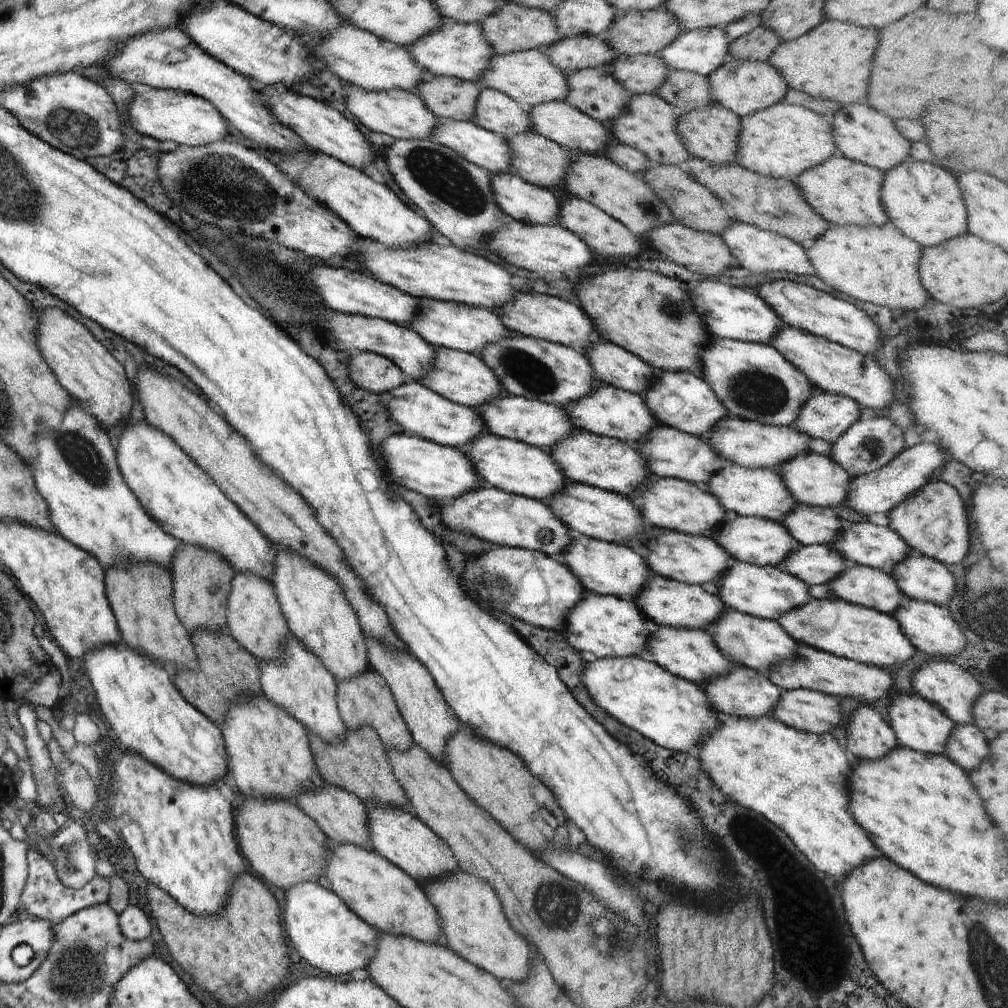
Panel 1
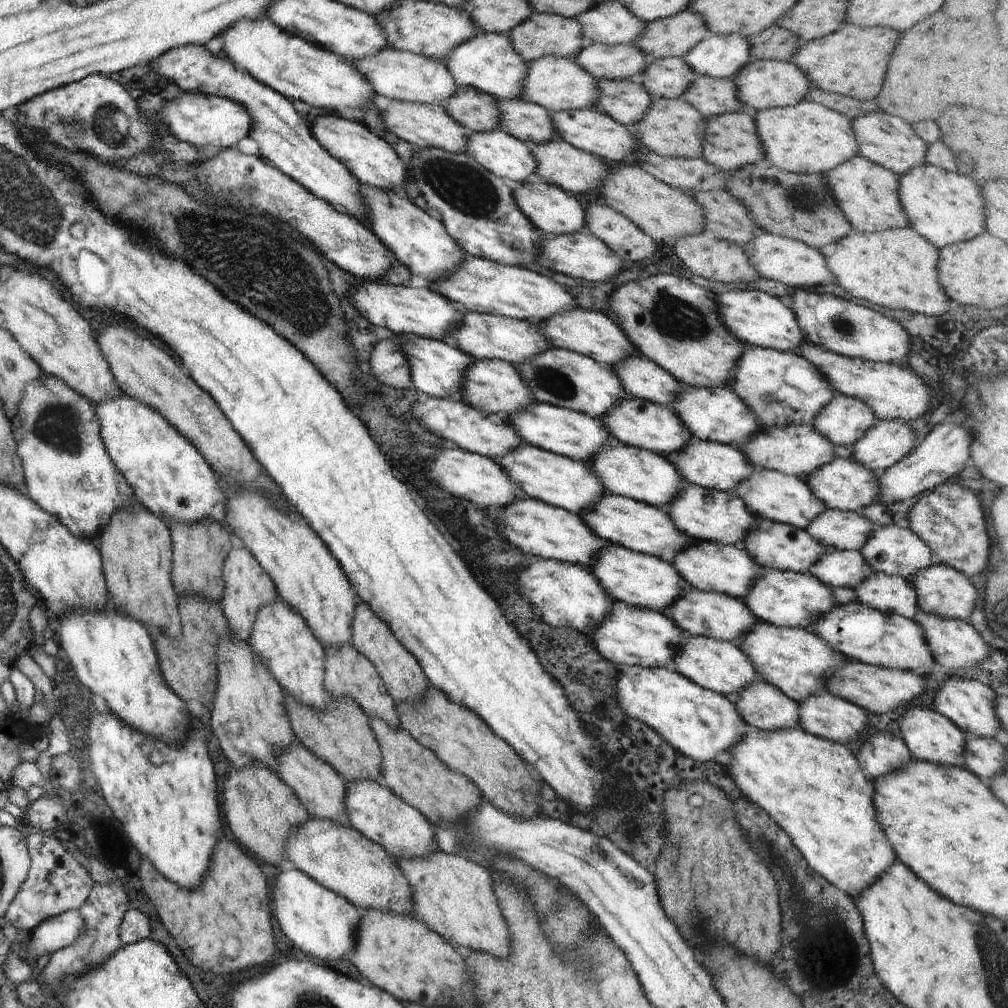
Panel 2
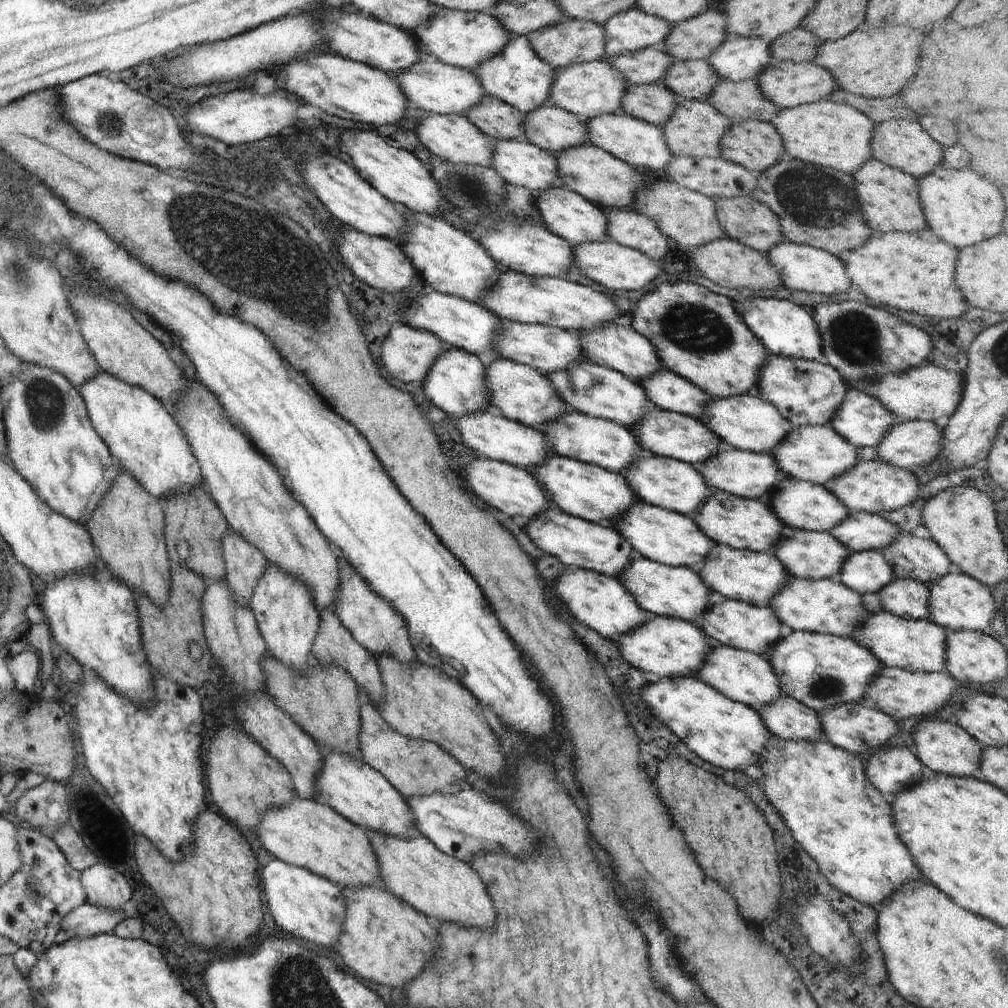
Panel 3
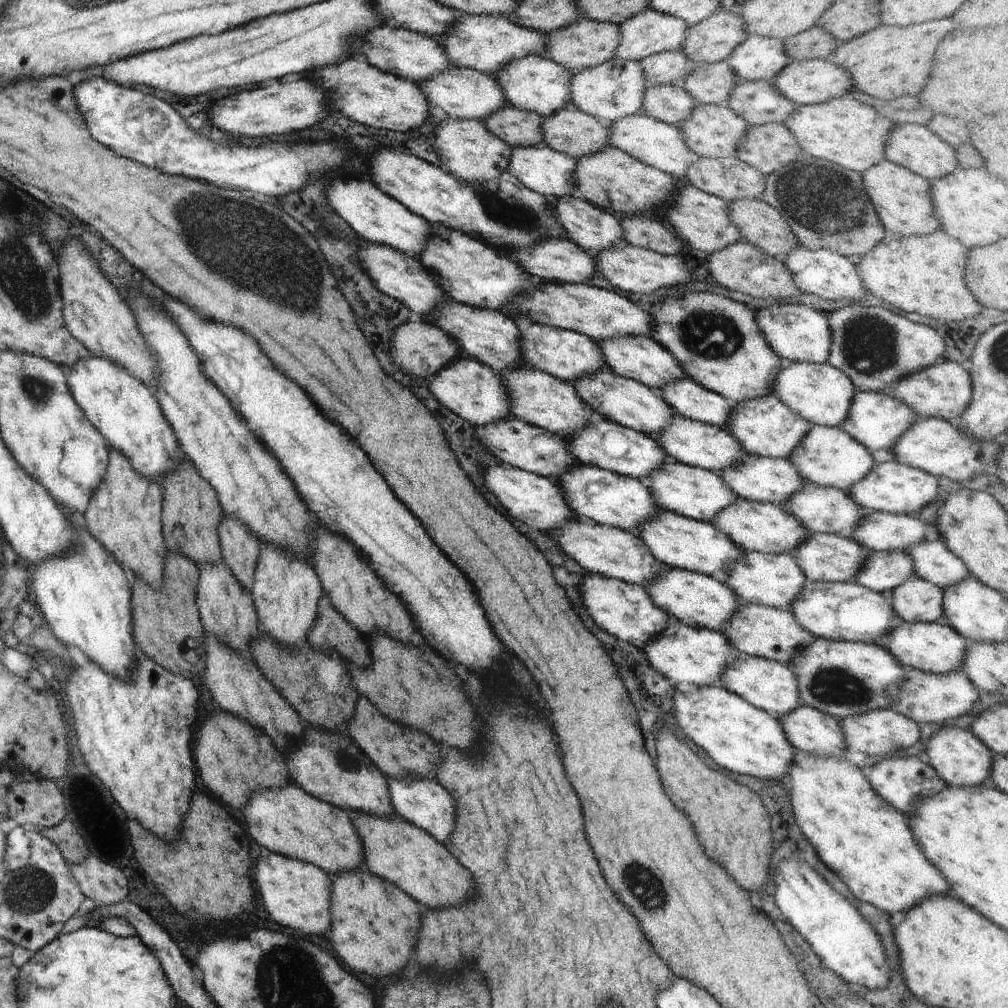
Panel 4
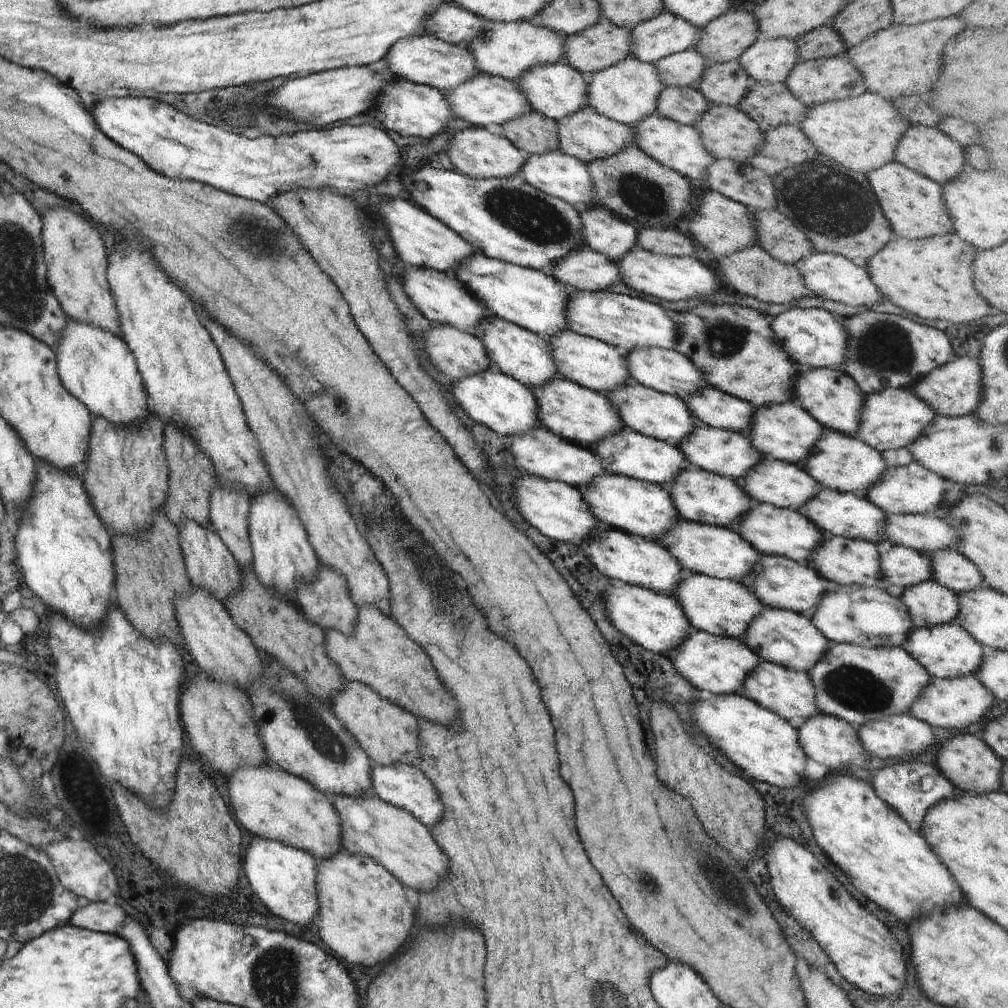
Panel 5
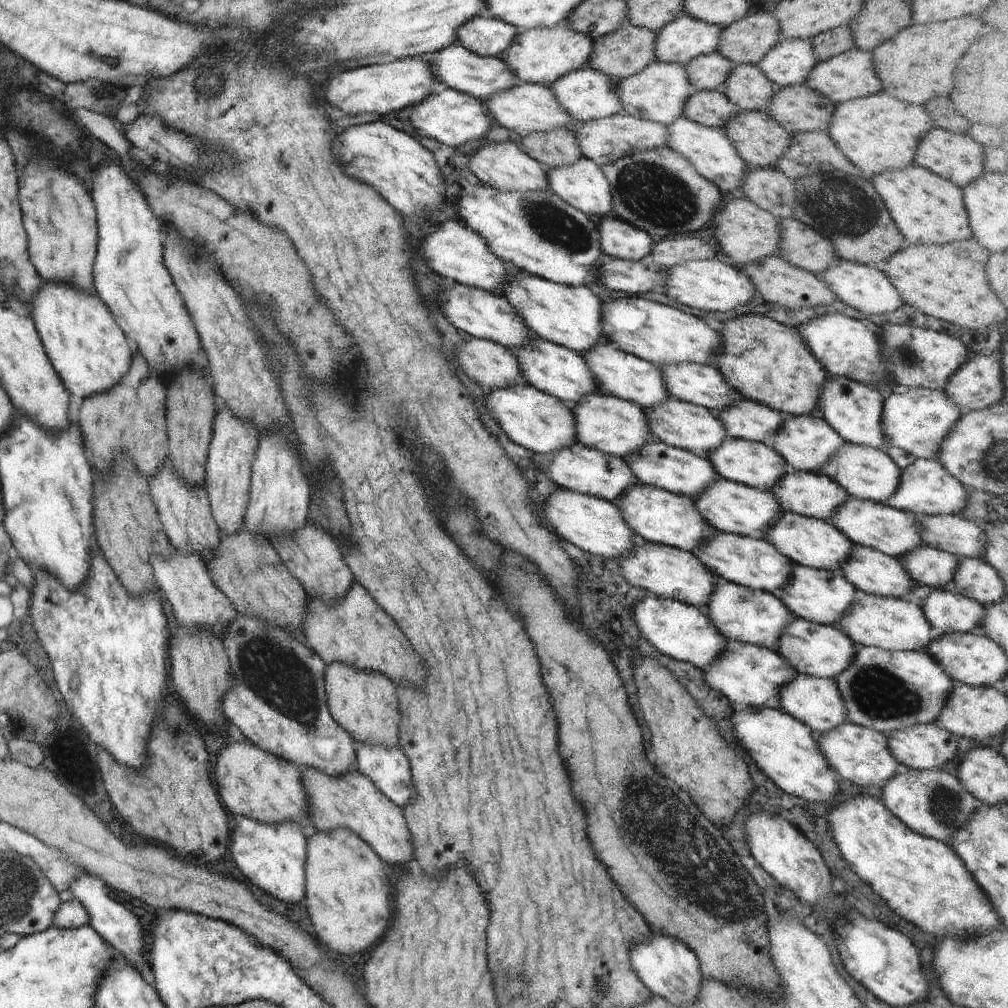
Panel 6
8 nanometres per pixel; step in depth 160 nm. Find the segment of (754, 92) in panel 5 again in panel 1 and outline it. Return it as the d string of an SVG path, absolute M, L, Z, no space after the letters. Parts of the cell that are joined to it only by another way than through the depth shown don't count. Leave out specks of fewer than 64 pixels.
M670 69L664 84L656 89L655 95L678 108L682 114L710 106L714 96L710 94L710 80L684 70Z

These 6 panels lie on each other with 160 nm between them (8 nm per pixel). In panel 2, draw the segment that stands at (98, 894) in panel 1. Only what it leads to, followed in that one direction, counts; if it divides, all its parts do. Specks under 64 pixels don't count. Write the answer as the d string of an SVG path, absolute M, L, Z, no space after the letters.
M25 831L24 837L29 842L32 867L28 879L4 916L18 932L37 930L42 923L54 919L54 916L61 915L62 912L80 909L87 903L86 898L89 898L93 889L93 880L88 870L70 849L63 848L55 836L42 836L40 833Z

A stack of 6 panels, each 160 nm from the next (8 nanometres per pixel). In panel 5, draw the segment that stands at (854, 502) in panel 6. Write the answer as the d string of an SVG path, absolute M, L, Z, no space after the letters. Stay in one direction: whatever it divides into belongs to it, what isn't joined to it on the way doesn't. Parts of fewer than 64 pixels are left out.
M828 487L814 495L808 503L804 504L800 511L809 518L826 535L842 536L847 539L862 539L878 544L881 537L881 528L885 523L885 514L875 504L859 494L838 492Z

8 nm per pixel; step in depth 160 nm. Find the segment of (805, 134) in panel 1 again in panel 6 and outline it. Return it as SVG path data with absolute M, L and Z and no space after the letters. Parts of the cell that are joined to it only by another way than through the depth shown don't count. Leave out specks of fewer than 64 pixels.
M878 91L873 95L836 104L826 134L861 172L877 175L892 169L900 170L914 164L919 140L934 127L928 111L922 106L908 104Z

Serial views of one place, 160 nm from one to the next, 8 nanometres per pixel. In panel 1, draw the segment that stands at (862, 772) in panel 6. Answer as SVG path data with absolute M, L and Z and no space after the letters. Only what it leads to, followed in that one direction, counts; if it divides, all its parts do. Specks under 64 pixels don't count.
M734 665L726 676L720 676L720 678L716 676L714 680L708 680L705 685L700 686L718 713L734 716L734 718L758 720L762 716L771 716L774 706L782 696L782 690L770 682L767 674L742 665Z

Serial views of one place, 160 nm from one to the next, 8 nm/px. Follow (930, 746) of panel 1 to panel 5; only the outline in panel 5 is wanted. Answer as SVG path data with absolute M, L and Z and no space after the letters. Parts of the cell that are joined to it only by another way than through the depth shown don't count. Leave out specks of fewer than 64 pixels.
M960 733L938 751L938 769L955 786L958 793L986 794L1002 790L1001 768L1004 761L982 740Z

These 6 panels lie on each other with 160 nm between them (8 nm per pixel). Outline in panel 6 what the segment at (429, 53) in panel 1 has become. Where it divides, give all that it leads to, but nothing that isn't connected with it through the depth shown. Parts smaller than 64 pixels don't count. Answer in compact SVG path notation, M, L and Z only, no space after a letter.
M590 66L580 67L560 79L550 83L548 87L557 96L559 105L576 121L601 119L621 112L621 102L617 99L617 80L594 70Z

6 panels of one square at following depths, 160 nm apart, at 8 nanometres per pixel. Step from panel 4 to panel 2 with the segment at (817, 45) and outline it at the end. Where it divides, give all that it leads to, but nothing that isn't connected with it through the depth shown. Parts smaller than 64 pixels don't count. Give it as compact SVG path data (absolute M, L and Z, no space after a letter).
M778 24L766 28L762 33L746 38L750 42L752 58L790 61L800 48L801 42L796 34L782 28Z

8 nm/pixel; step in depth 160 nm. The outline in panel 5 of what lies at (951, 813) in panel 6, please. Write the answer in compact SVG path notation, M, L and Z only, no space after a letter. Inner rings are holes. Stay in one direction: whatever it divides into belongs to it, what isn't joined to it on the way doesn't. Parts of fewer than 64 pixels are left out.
M920 760L886 766L874 776L872 786L876 794L917 833L921 832L926 813L932 807L936 807L943 800L953 799L959 794L955 786L942 774L937 766L923 763ZM922 780L930 782L933 788L931 790L922 790L920 787L922 786Z

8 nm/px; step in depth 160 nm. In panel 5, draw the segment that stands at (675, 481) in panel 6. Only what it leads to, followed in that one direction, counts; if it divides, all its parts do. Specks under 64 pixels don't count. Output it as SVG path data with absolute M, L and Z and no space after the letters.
M627 426L620 427L592 448L608 473L624 475L664 487L673 483L673 480L688 467L683 452L676 446L644 436Z

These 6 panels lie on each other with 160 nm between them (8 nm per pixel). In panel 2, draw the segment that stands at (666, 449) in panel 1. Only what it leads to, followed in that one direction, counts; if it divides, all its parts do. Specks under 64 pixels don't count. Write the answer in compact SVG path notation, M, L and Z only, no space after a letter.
M693 435L690 438L690 444L686 444L686 448L682 448L682 453L670 455L668 459L676 466L678 474L683 474L687 483L696 484L704 489L729 493L734 492L734 488L738 488L738 484L748 480L754 470L754 464L737 447L699 440Z

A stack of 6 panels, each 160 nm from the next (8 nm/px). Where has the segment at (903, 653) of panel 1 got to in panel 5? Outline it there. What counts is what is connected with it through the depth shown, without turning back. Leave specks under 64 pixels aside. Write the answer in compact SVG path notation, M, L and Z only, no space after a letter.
M956 620L935 627L912 628L901 646L914 660L918 661L930 675L950 679L977 674L984 659L983 645L974 640Z

